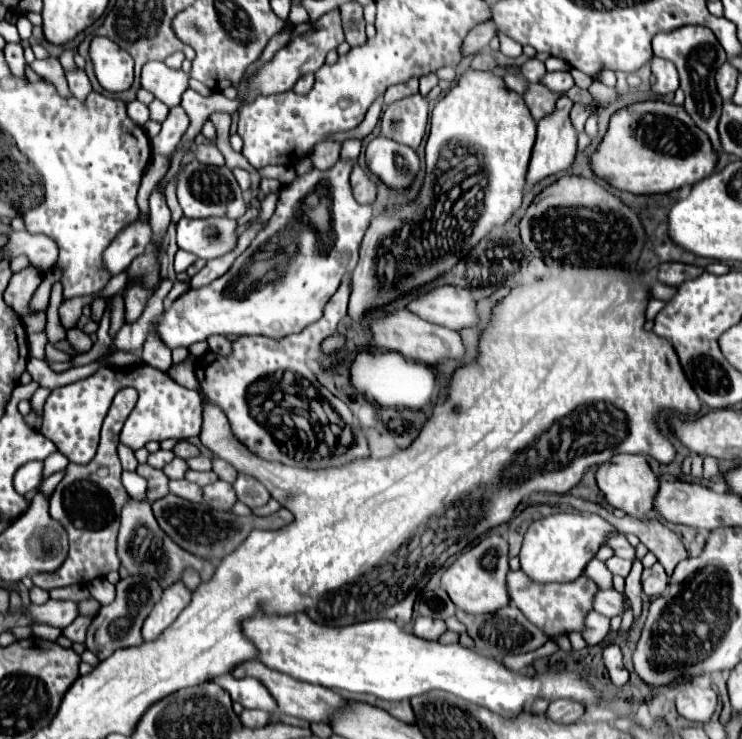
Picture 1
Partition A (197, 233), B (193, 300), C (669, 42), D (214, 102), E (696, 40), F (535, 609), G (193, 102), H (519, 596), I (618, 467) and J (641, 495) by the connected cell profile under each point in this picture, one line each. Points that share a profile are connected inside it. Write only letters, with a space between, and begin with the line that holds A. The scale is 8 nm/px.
A
B
C E
D G
F H
I J

